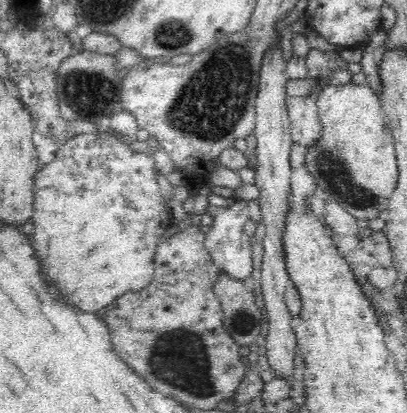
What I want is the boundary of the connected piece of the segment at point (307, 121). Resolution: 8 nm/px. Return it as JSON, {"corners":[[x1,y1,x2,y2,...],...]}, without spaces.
{"corners":[[312,96,286,98,291,139,306,149,318,144,323,130,316,101]]}

